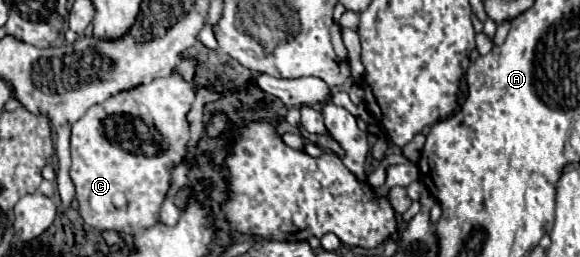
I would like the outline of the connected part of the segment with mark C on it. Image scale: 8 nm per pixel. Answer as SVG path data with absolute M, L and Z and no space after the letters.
M171 73L167 77L153 79L147 85L137 85L135 89L117 93L115 97L103 101L103 105L93 105L77 123L71 127L71 179L75 185L75 199L79 203L79 213L87 225L99 231L117 231L125 235L135 235L159 221L159 207L169 189L171 169L187 153L189 127L185 115L195 99L189 83L179 75Z

